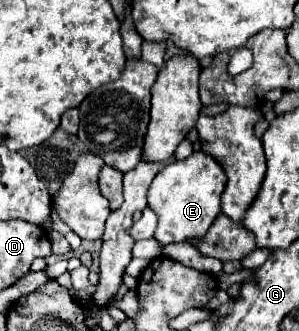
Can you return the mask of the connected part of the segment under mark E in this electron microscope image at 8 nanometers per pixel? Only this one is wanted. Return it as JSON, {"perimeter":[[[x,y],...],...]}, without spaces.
{"perimeter":[[[192,153],[184,161],[166,165],[148,189],[148,207],[158,215],[154,239],[160,245],[184,243],[188,239],[204,237],[220,213],[220,193],[224,191],[224,169],[206,153]]]}

